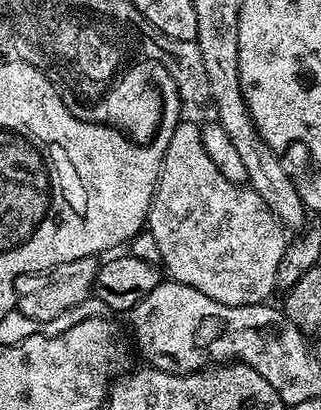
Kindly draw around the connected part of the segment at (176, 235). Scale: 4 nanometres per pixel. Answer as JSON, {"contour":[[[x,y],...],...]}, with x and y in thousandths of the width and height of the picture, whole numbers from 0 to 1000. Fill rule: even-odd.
{"contour":[[[579,288],[558,290],[536,317],[536,337],[505,380],[505,420],[467,495],[461,563],[486,580],[486,600],[498,600],[502,651],[514,661],[520,654],[539,680],[598,698],[598,707],[623,707],[623,717],[648,717],[648,727],[673,737],[710,746],[813,741],[860,712],[860,659],[897,593],[894,568],[791,459],[710,444],[710,434],[673,415],[636,366],[626,310]]]}

